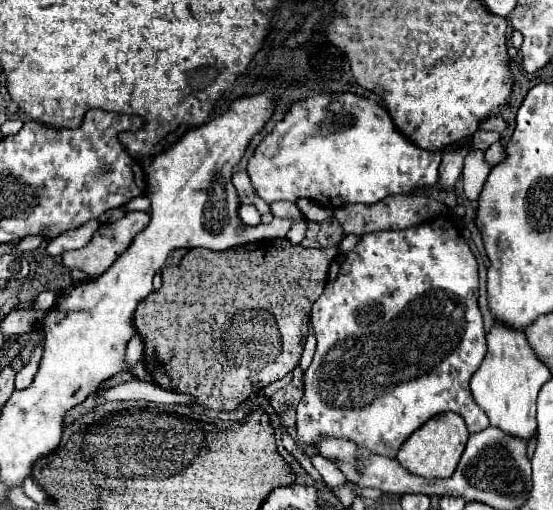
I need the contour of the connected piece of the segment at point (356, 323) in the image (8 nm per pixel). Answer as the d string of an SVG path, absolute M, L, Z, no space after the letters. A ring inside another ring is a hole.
M437 216L435 220L423 222L421 226L411 226L405 230L389 230L389 232L371 232L361 238L357 248L345 258L345 260L335 260L329 268L329 278L325 284L325 292L319 296L319 300L313 304L311 310L311 320L317 336L317 352L315 358L309 366L309 370L303 376L305 382L305 396L297 406L297 428L299 428L299 442L305 442L307 446L315 446L311 442L317 440L319 434L327 436L337 436L337 438L349 438L357 444L367 446L371 452L395 458L399 446L417 430L421 428L429 418L443 414L443 412L455 412L465 418L469 432L481 432L489 426L487 414L475 404L471 390L469 390L469 380L479 368L487 344L485 344L485 330L483 330L483 320L481 312L477 306L479 298L479 278L477 278L477 260L471 254L465 238L461 236L461 230L453 218Z

